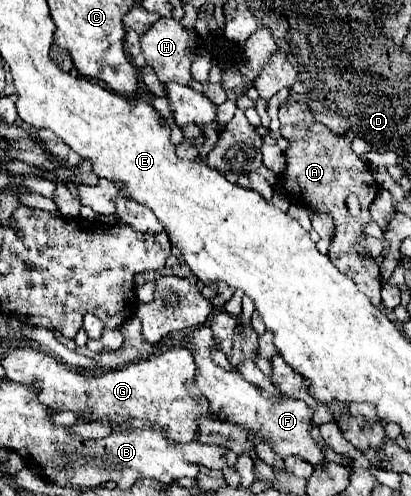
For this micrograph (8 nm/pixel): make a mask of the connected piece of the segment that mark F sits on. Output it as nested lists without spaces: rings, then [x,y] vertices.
[[[208,324],[198,326],[190,336],[190,350],[194,350],[194,360],[196,360],[196,380],[194,386],[190,386],[190,390],[194,390],[194,394],[202,394],[210,406],[214,406],[214,410],[222,410],[222,414],[226,414],[226,418],[234,420],[236,424],[248,428],[250,432],[258,434],[260,438],[268,440],[270,446],[286,456],[300,456],[304,460],[308,460],[314,468],[324,468],[324,450],[320,448],[320,444],[312,438],[310,430],[316,426],[312,422],[314,418],[314,410],[296,398],[266,398],[262,394],[260,388],[256,388],[256,384],[244,380],[244,376],[238,370],[222,370],[220,366],[216,366],[210,358],[210,348],[214,346],[214,334],[210,330]]]

